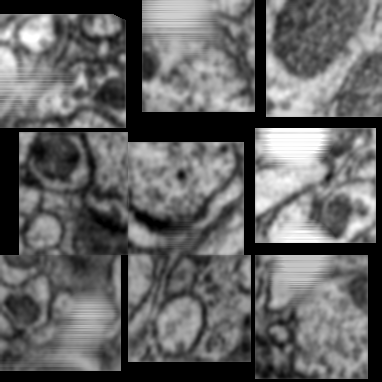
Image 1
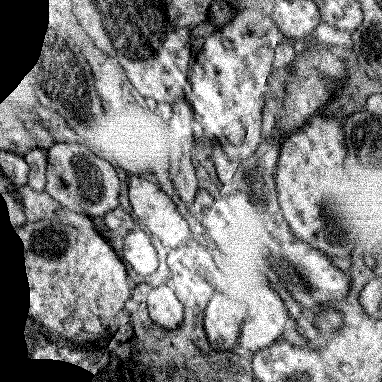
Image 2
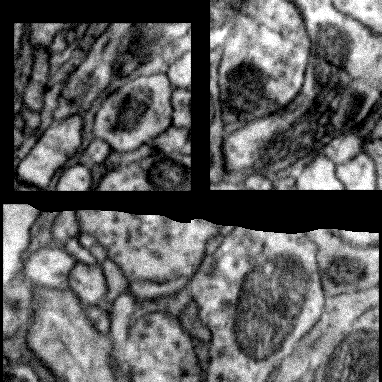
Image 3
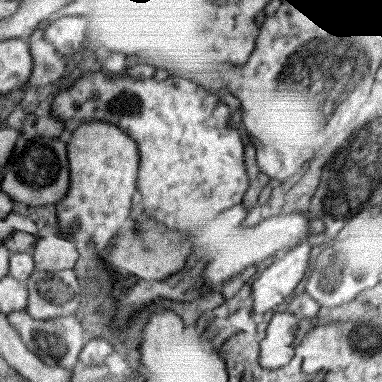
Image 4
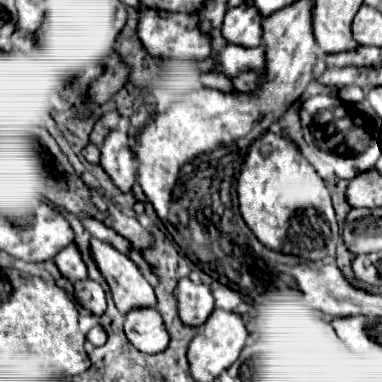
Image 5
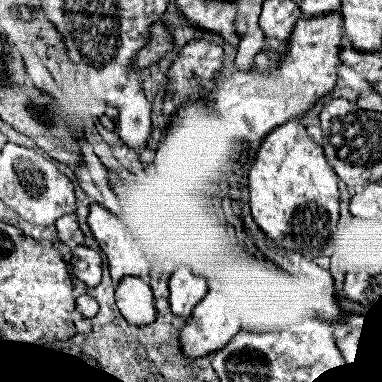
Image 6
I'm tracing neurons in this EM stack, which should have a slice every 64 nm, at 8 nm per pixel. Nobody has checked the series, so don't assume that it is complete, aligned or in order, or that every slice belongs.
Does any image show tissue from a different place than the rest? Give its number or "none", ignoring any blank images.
none

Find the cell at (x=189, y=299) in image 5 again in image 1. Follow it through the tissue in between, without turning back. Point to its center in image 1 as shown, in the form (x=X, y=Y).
(x=180, y=322)

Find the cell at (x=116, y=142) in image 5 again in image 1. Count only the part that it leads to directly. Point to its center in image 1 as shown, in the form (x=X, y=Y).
(x=305, y=33)

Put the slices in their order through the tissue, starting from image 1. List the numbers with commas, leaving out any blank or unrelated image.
1, 4, 2, 3, 6, 5

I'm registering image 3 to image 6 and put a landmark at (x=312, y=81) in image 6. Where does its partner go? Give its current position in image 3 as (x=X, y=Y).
(x=47, y=348)

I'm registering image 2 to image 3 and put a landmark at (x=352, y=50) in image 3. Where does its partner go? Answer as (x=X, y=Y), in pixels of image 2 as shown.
(x=235, y=185)

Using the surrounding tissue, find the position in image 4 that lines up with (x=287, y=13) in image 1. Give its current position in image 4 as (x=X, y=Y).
(x=291, y=62)

